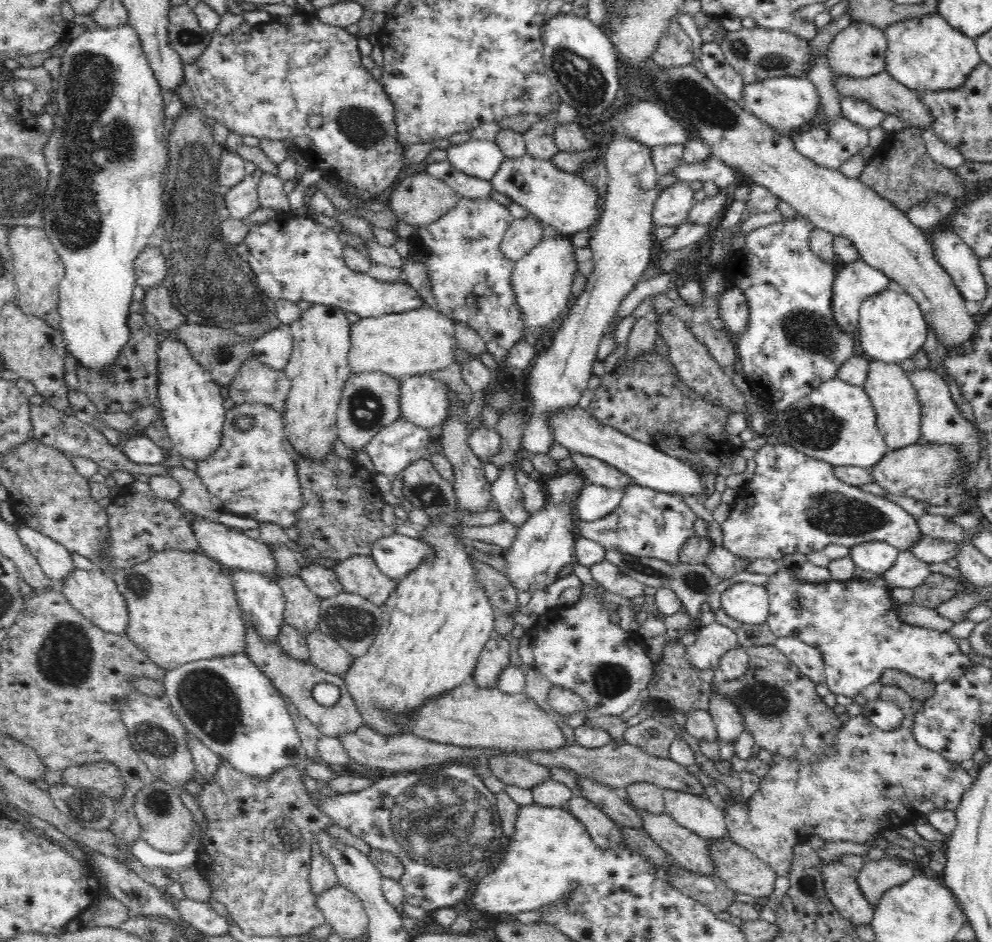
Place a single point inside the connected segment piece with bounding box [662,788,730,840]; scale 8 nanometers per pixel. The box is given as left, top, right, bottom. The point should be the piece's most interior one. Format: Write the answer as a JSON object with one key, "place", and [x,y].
{"place":[698,814]}

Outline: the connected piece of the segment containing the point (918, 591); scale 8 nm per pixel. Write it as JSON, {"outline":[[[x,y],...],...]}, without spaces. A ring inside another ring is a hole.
{"outline":[[[930,574],[928,580],[914,588],[914,604],[922,606],[922,608],[930,608],[930,610],[938,610],[938,606],[942,606],[944,602],[952,600],[958,592],[956,592],[956,580],[952,580],[950,576],[942,576],[942,574]]]}

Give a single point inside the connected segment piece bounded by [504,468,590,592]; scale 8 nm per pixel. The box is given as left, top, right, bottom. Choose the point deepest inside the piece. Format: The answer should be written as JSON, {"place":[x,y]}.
{"place":[546,543]}

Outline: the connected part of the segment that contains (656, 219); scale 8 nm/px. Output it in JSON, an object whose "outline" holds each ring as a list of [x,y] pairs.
{"outline":[[[674,182],[666,190],[660,192],[658,200],[652,208],[652,224],[654,228],[666,226],[666,228],[678,228],[686,216],[688,210],[696,204],[696,192],[686,182]]]}

